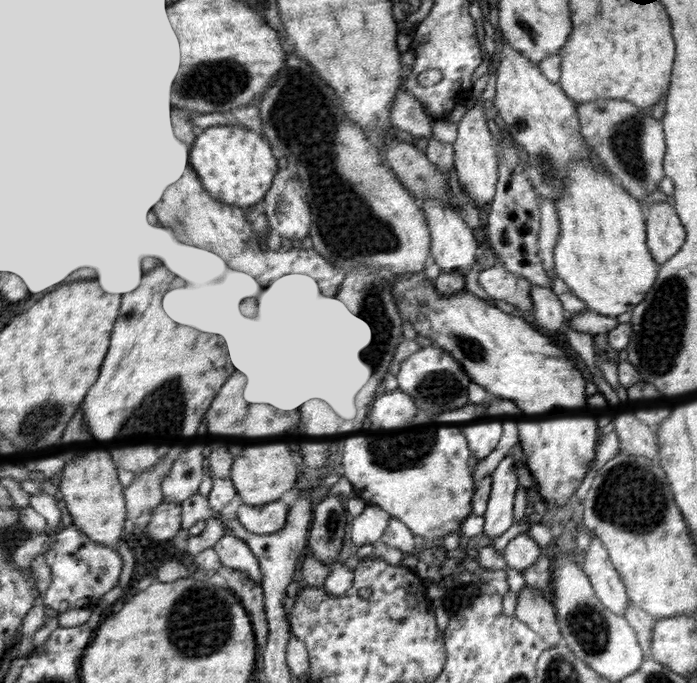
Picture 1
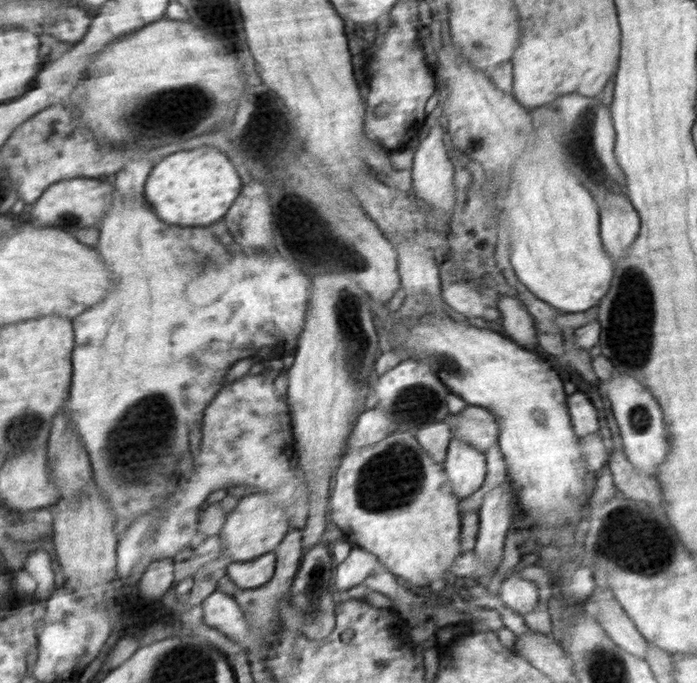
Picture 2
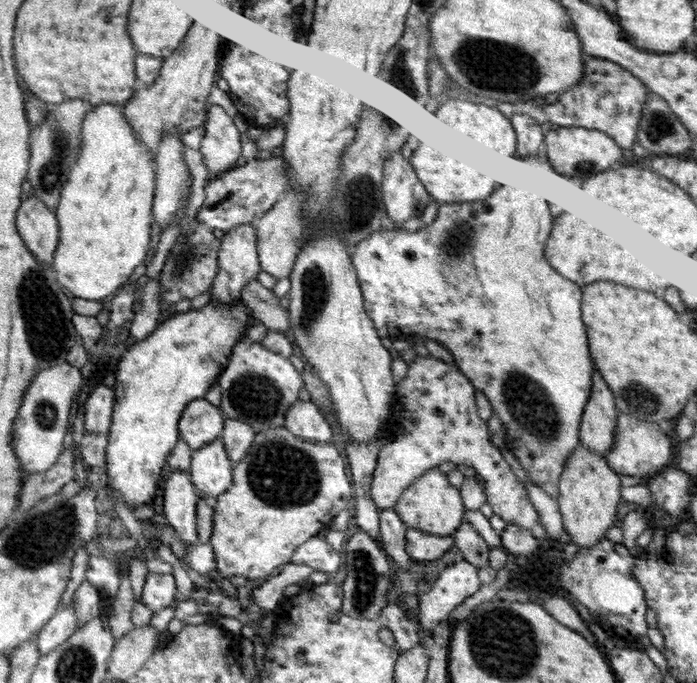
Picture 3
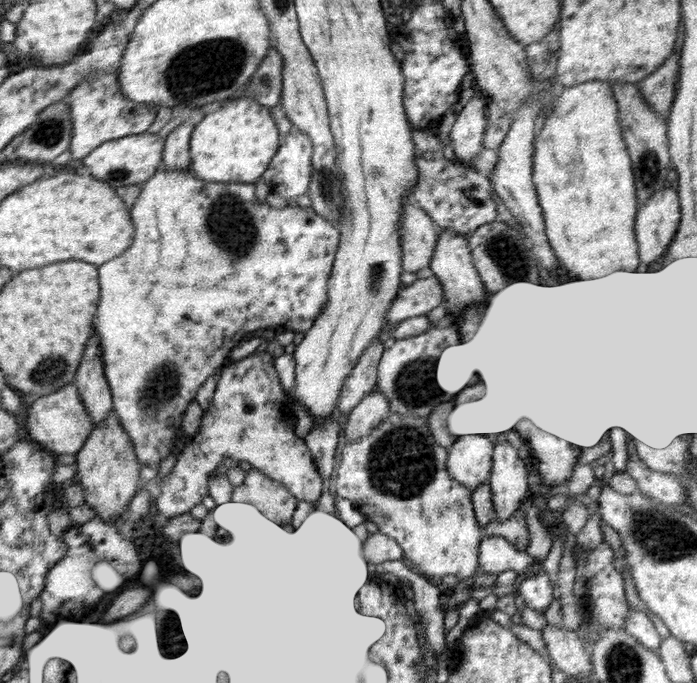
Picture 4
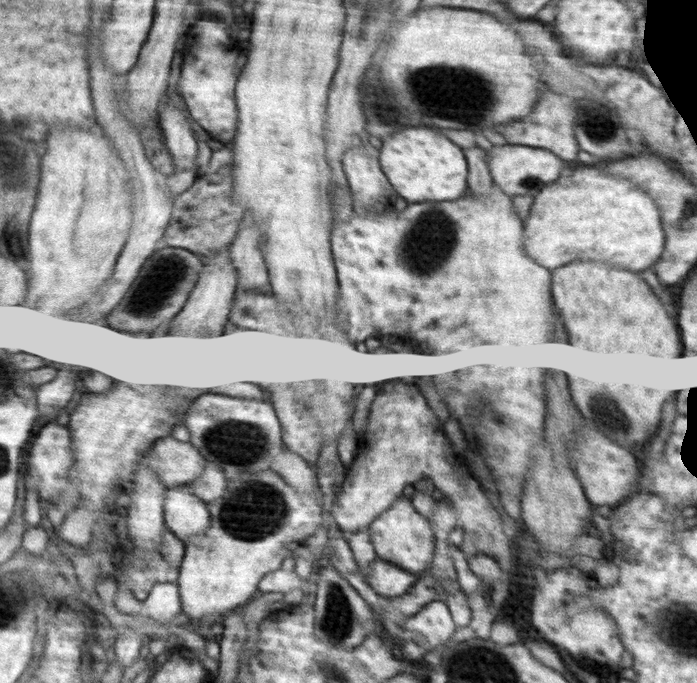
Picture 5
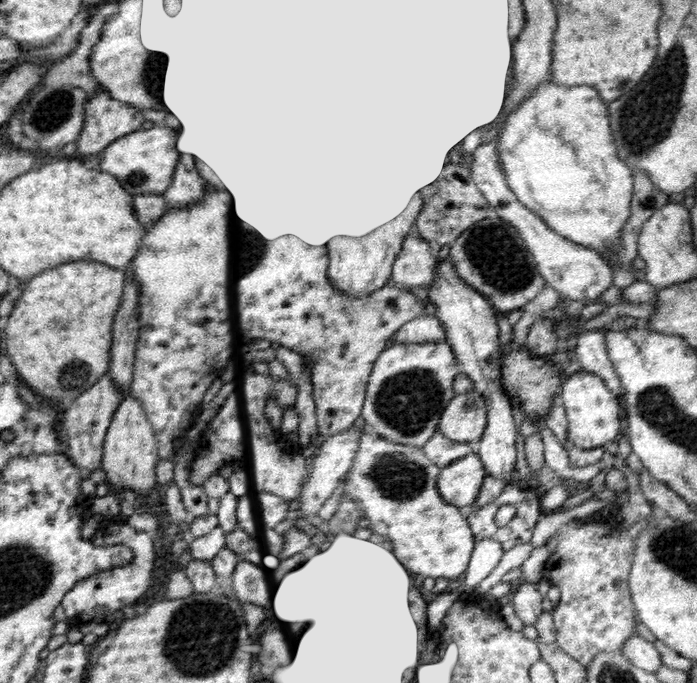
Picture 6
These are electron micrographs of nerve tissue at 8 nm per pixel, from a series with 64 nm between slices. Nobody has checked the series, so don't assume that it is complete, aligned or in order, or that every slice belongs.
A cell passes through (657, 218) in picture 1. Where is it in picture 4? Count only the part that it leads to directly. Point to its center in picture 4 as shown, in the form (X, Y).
(657, 225)

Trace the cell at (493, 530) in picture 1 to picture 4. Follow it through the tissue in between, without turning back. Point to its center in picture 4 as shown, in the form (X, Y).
(509, 482)

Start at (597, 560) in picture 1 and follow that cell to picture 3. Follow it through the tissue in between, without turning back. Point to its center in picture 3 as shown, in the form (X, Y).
(63, 624)

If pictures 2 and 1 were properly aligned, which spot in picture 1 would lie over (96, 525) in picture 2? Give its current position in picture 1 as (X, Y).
(102, 471)

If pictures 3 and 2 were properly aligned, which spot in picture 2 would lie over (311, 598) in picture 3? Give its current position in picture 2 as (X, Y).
(365, 611)

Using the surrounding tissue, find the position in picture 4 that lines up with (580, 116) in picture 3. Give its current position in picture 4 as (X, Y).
(126, 124)

